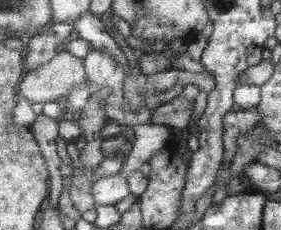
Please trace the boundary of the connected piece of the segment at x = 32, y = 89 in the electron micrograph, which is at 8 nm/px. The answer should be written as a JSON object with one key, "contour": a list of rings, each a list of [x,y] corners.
{"contour":[[[64,51],[51,62],[30,71],[19,84],[20,100],[47,104],[69,98],[77,85],[89,83],[85,59]]]}

